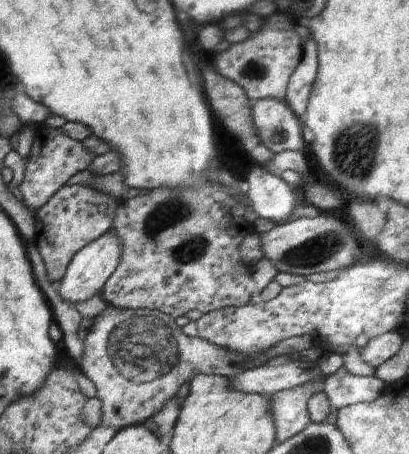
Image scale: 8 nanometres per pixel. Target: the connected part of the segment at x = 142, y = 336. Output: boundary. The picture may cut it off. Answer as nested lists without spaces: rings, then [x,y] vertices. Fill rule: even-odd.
[[[109,306],[101,312],[98,319],[89,328],[84,338],[83,356],[79,370],[96,386],[96,397],[102,402],[103,427],[115,427],[117,430],[130,425],[147,424],[156,415],[183,384],[190,383],[195,375],[221,375],[231,378],[245,370],[244,360],[251,356],[239,351],[232,351],[197,335],[190,337],[181,332],[175,319],[164,312],[146,309],[118,309]]]

